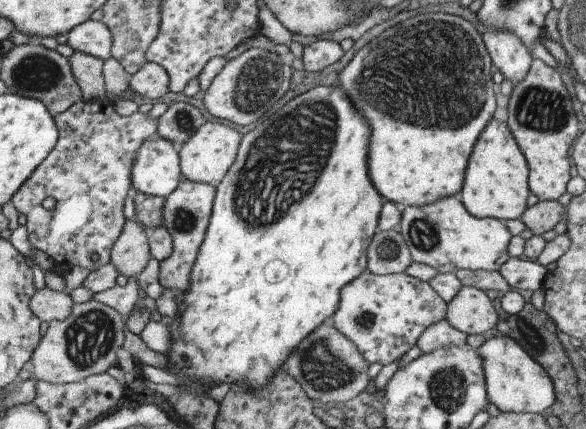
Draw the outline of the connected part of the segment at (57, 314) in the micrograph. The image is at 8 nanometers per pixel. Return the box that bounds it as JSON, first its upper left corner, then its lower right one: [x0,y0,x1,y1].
[28,287,72,321]

